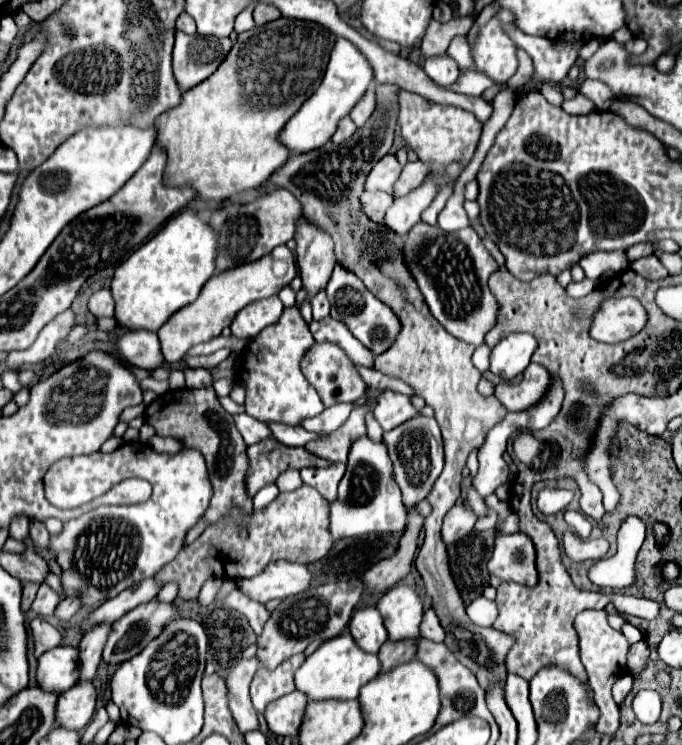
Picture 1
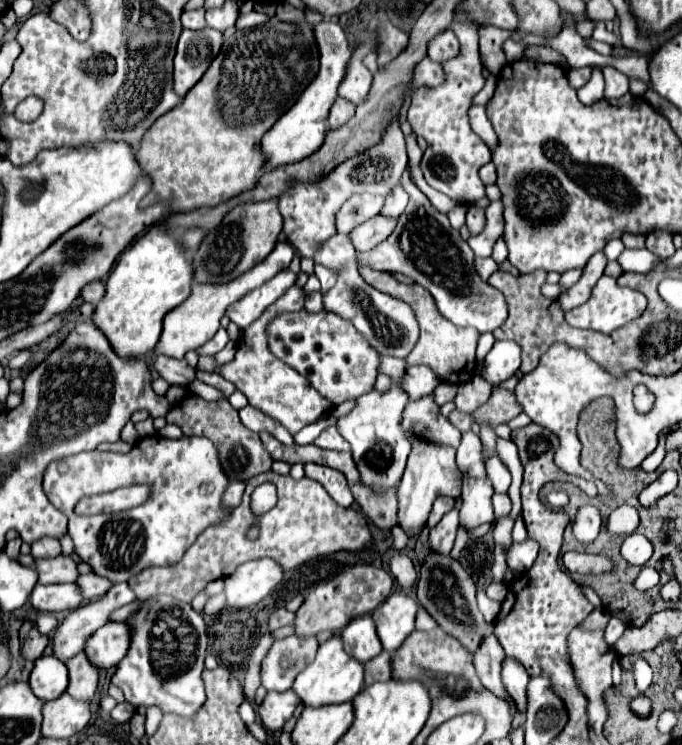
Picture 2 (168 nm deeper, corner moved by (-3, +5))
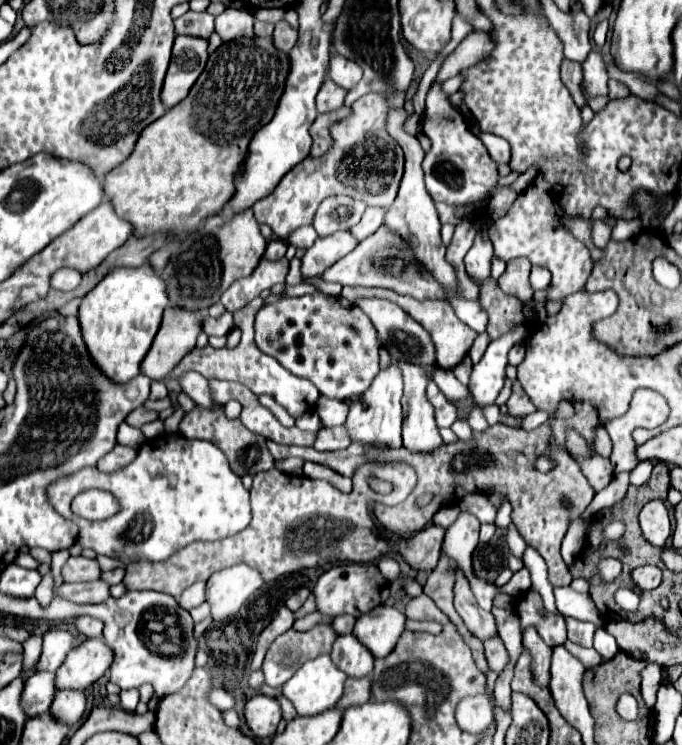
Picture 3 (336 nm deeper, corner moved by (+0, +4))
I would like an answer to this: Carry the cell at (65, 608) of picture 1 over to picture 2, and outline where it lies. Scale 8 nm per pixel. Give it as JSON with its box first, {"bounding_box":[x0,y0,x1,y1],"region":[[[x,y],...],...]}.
{"bounding_box":[77,573,111,601],"region":[[[89,573],[89,575],[79,575],[77,587],[81,589],[81,595],[83,595],[85,601],[95,601],[95,599],[103,597],[109,591],[111,583],[103,577],[99,577],[99,575]]]}

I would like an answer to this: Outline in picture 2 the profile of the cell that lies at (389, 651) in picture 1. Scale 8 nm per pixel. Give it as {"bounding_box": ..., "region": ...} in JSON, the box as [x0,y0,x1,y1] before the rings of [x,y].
{"bounding_box":[365,651,391,685],"region":[[[381,651],[377,657],[365,663],[365,685],[389,679],[391,679],[391,655],[387,651]]]}

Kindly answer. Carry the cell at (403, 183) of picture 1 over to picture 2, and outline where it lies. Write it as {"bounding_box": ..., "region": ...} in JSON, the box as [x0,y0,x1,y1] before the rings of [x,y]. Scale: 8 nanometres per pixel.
{"bounding_box":[381,185,407,217],"region":[[[397,185],[387,195],[387,201],[385,201],[381,213],[387,215],[387,217],[399,217],[405,211],[405,205],[407,205],[407,193],[403,191],[403,185]]]}

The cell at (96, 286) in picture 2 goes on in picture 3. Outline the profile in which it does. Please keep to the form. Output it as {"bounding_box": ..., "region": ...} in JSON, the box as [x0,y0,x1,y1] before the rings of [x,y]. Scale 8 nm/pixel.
{"bounding_box":[52,268,82,290],"region":[[[60,268],[52,276],[52,288],[56,290],[74,290],[80,284],[82,274],[76,272],[74,268]]]}

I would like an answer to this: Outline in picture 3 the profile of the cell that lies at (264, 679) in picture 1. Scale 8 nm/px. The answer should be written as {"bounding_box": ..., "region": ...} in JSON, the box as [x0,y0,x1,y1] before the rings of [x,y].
{"bounding_box":[262,624,338,688],"region":[[[318,624],[306,632],[296,632],[294,628],[284,632],[272,642],[266,652],[262,664],[266,684],[272,688],[280,688],[304,662],[320,654],[330,654],[336,636],[338,634],[330,624]]]}

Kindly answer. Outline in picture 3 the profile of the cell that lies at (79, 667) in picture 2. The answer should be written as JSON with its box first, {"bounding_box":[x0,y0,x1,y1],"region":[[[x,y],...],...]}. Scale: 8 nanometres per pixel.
{"bounding_box":[50,690,86,726],"region":[[[68,690],[68,692],[56,692],[50,712],[52,716],[56,716],[56,720],[60,720],[60,724],[72,726],[82,718],[84,708],[86,708],[84,692]]]}

